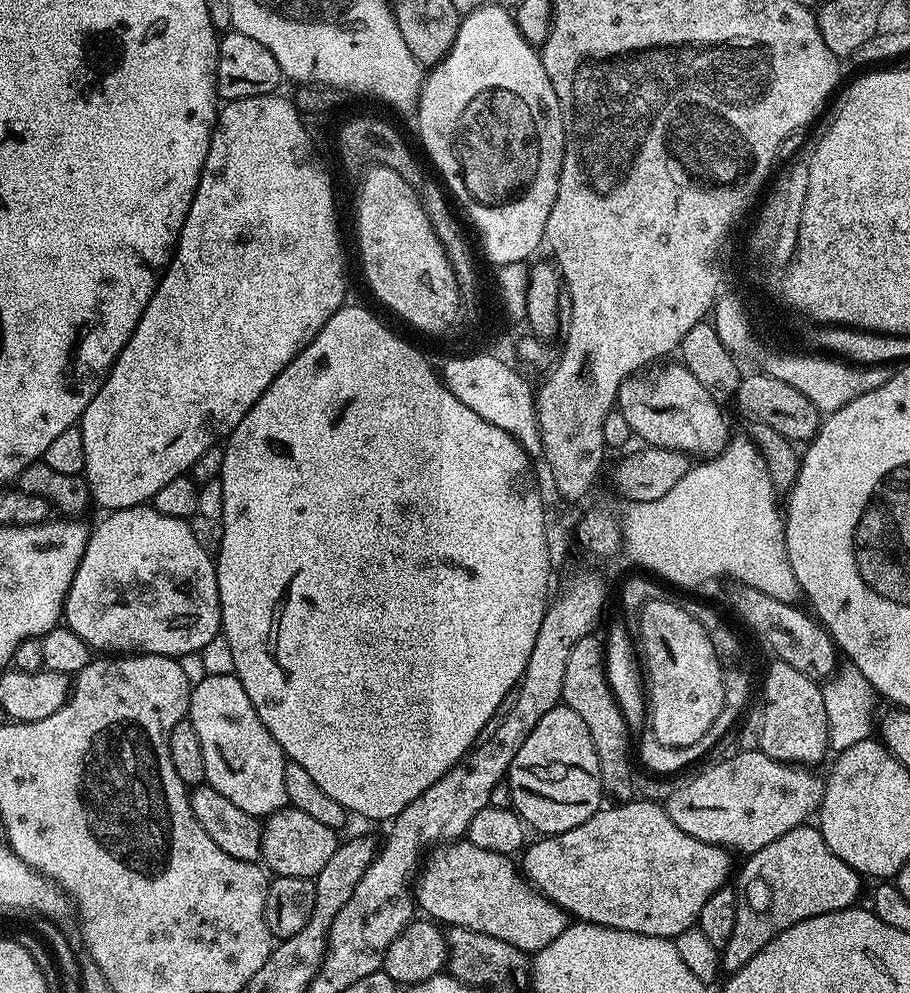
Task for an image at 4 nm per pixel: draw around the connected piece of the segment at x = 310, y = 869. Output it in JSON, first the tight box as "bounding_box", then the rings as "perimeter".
{"bounding_box":[260,806,338,878],"perimeter":[[[285,806],[263,821],[260,854],[269,873],[294,878],[315,878],[322,866],[330,862],[330,854],[334,854],[338,843],[336,836],[337,833],[330,826],[322,826],[322,822],[310,818],[310,814],[302,814],[302,810]]]}

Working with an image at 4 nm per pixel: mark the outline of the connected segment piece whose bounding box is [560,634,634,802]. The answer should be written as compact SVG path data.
M593 634L582 638L570 650L570 659L566 662L566 674L562 677L563 704L578 718L582 718L586 730L590 730L590 742L598 753L598 770L602 778L605 797L616 802L627 802L633 799L632 760L634 764L634 739L628 726L628 720L620 709L620 701L613 692L606 663L606 644L599 635Z

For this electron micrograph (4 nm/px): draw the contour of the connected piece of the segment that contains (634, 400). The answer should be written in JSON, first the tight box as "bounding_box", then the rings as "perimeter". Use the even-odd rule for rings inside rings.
{"bounding_box":[616,362,730,458],"perimeter":[[[672,362],[661,363],[622,381],[616,395],[616,408],[622,418],[630,422],[633,437],[641,436],[645,445],[687,452],[696,458],[720,453],[730,439],[728,424],[720,413],[721,405],[710,398],[702,382],[690,374],[684,363],[668,363]]]}

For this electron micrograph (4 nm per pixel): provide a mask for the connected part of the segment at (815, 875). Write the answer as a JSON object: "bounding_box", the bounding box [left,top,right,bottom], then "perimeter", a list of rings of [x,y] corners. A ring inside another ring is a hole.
{"bounding_box":[722,823,862,973],"perimeter":[[[802,823],[794,830],[788,830],[770,846],[762,846],[762,850],[751,853],[740,872],[740,881],[734,884],[738,898],[738,918],[734,918],[734,934],[730,942],[722,950],[722,968],[725,973],[737,972],[762,946],[766,946],[782,930],[802,922],[806,918],[814,918],[818,914],[830,914],[843,908],[851,908],[857,903],[860,896],[860,883],[862,877],[855,872],[830,846],[826,846],[826,838],[822,838],[819,827],[808,828],[807,823]]]}

